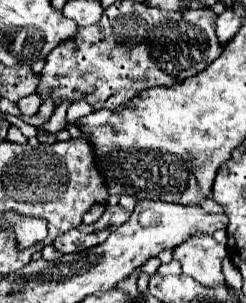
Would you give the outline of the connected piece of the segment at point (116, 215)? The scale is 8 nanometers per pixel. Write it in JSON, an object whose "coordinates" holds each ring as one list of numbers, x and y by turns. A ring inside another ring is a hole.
{"coordinates":[[117,205,115,207,107,207,103,217,97,219,91,225,81,225,81,227,73,227,67,233,63,233,61,237,57,237,53,241,53,245,61,251,61,253,77,253,77,251,85,251,93,245,103,243,121,223,125,223,129,219,127,211,121,211]]}

